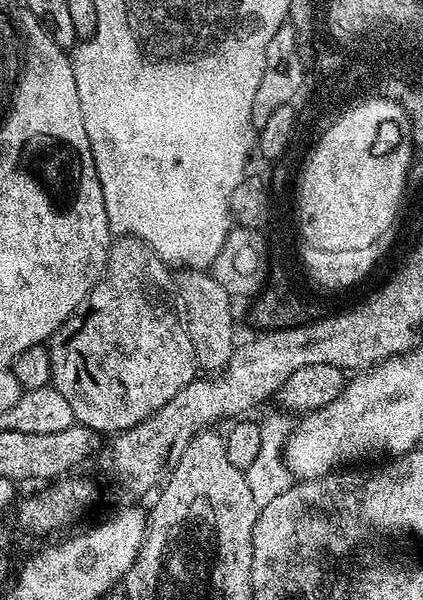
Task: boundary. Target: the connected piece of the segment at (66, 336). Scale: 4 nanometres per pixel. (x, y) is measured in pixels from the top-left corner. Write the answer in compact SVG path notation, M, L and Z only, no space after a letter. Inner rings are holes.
M124 234L119 237L120 240L111 245L108 249L108 263L104 265L104 271L99 280L92 285L92 291L88 294L86 301L87 307L92 307L88 312L88 317L81 322L80 328L76 328L71 332L68 326L62 327L50 338L47 345L48 357L50 358L50 370L52 371L51 387L58 390L58 394L62 394L62 398L66 398L66 402L70 402L70 410L72 411L73 421L77 424L83 424L85 428L93 428L94 431L107 434L118 434L133 428L138 422L145 420L150 414L154 414L162 406L166 406L166 402L170 402L170 398L174 398L174 394L178 394L178 390L182 390L197 375L198 365L196 363L196 355L192 349L190 338L186 334L186 330L180 325L173 305L170 303L170 272L166 269L165 261L160 259L160 255L148 245L148 243L138 236Z

